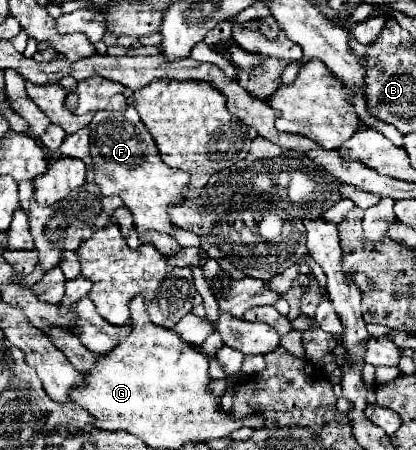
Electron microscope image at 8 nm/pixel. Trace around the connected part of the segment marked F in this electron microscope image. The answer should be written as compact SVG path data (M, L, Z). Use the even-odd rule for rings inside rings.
M129 106L127 110L121 110L121 112L95 112L93 120L91 120L91 158L93 158L93 166L95 166L95 182L99 186L99 190L105 194L105 196L119 196L123 200L123 204L133 212L135 216L135 228L137 232L165 232L165 234L171 234L171 232L177 232L181 228L177 228L167 210L169 206L173 204L181 204L185 200L183 196L183 190L189 190L189 174L183 172L183 170L175 170L175 168L169 168L161 154L159 154L159 148L155 146L155 140L151 138L149 130L143 126L137 110L133 106Z

